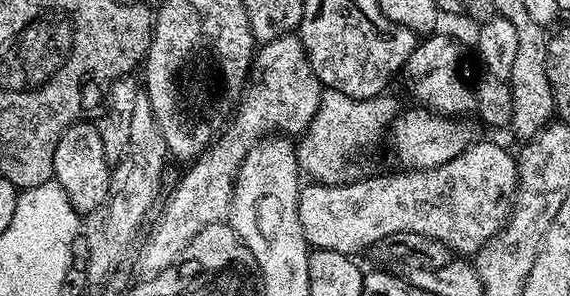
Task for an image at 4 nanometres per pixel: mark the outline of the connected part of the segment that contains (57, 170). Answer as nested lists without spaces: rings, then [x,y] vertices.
[[[84,121],[72,123],[59,138],[58,148],[54,148],[52,173],[55,185],[60,186],[62,192],[66,192],[70,204],[81,216],[93,214],[104,203],[112,179],[110,164],[102,148],[102,136],[99,135],[95,123]]]

